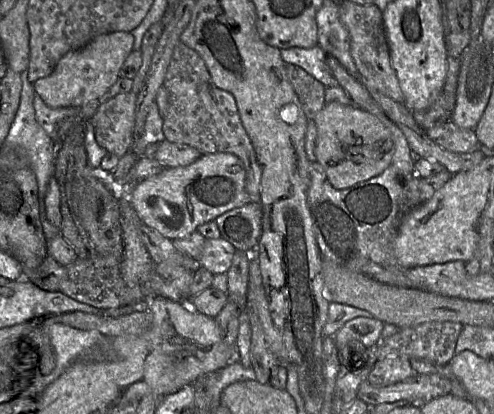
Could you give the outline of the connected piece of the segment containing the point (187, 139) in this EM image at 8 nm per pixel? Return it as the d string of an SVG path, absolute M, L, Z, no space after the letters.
M181 41L175 46L163 86L167 89L169 106L164 117L165 140L187 144L203 155L231 153L243 163L246 172L246 191L250 202L261 202L261 167L241 122L233 95L218 88L211 79L201 56Z

